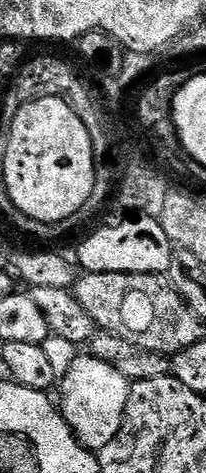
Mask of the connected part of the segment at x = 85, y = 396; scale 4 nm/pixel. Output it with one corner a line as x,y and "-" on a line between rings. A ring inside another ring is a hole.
90,355
77,358
68,367
67,373
65,369
57,385
57,404
80,445
98,451
113,443
117,431
121,431
131,387
132,382
121,371
117,371
117,367

